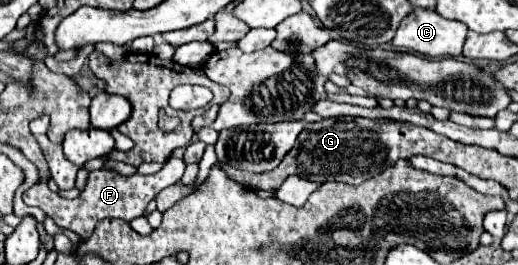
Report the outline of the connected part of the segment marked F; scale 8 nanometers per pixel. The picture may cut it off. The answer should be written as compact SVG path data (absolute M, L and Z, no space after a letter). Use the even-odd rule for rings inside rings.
M171 157L165 163L165 167L155 175L139 175L139 173L135 173L131 177L125 177L125 175L119 175L119 173L109 171L109 169L91 171L87 187L81 191L81 195L77 199L71 199L71 201L59 197L59 193L53 193L47 187L47 181L43 179L43 181L39 181L37 185L33 185L31 189L27 189L23 193L23 201L27 205L43 209L57 223L57 227L69 229L69 231L77 233L81 239L89 239L91 231L97 225L97 221L101 221L105 217L117 217L117 219L123 219L123 221L131 221L135 217L141 217L145 213L147 203L159 191L163 191L169 185L179 183L179 179L183 177L183 171L185 171L185 163L179 157Z

